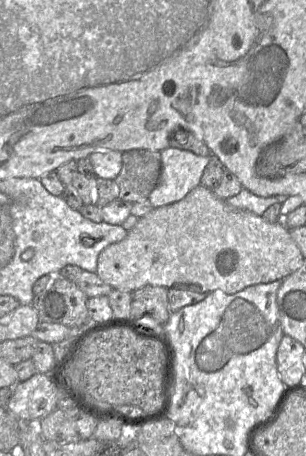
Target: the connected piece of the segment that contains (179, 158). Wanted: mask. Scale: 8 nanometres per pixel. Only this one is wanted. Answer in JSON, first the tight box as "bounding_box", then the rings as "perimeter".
{"bounding_box":[148,146,210,208],"perimeter":[[[171,146],[160,153],[159,182],[148,197],[154,208],[183,199],[193,188],[201,184],[201,176],[210,160],[209,156],[199,156]]]}

